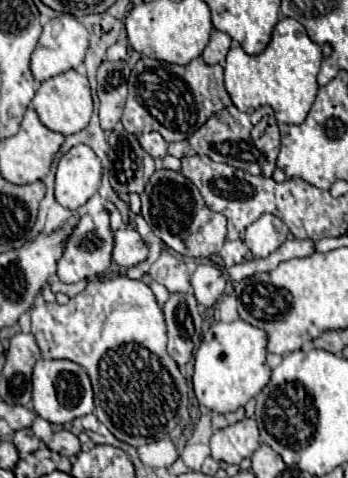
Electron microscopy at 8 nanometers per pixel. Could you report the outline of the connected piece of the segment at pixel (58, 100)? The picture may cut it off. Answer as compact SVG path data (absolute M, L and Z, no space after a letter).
M68 70L64 74L52 76L38 84L32 106L34 106L40 122L44 126L48 126L50 130L60 132L64 136L76 134L86 128L86 124L90 122L90 116L92 116L92 96L90 96L88 78L84 74L78 74L76 70Z

